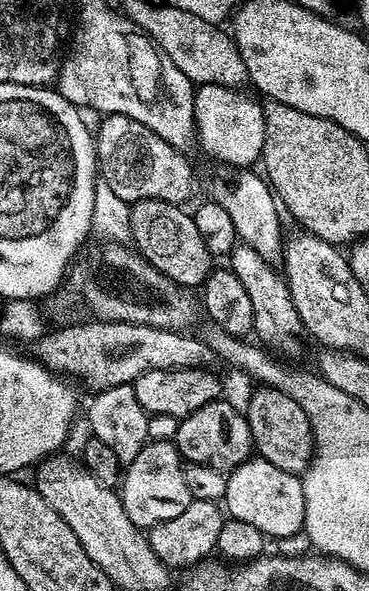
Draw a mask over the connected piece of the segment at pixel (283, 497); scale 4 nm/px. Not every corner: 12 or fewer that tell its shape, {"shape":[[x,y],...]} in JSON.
{"shape":[[251,456],[226,474],[224,510],[267,539],[304,524],[301,477]]}

